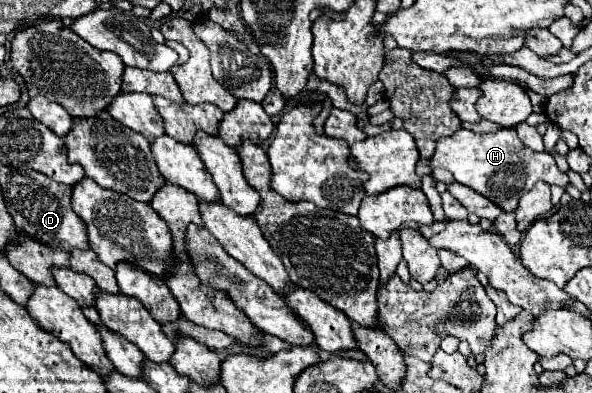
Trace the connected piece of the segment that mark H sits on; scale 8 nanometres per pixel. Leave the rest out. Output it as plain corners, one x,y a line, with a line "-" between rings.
459,129
451,137
437,139
429,167
443,167
451,171
455,181
485,195
503,211
513,211
521,195
527,193
537,181
547,181
549,185
559,185
563,189
569,185
567,175
559,171
553,155
535,153
525,147
515,129
501,129
497,133
473,133
469,129

